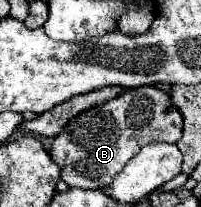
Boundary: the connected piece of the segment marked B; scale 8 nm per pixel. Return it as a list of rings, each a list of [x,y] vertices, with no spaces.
[[[156,87],[126,89],[122,95],[90,107],[70,119],[64,129],[52,139],[50,157],[62,169],[62,179],[70,187],[104,189],[112,185],[114,177],[124,165],[142,149],[144,141],[176,143],[182,135],[182,117],[172,105],[170,95]]]

